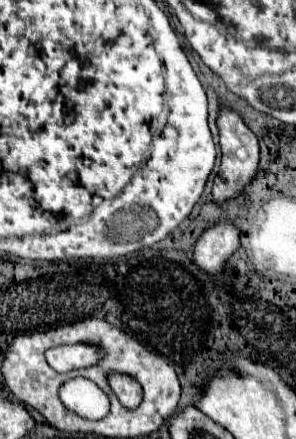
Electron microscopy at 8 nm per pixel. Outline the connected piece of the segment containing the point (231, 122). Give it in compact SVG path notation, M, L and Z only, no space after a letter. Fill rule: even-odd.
M228 108L220 110L218 118L218 130L220 130L220 150L222 150L222 164L220 164L220 178L214 180L212 196L216 202L224 202L230 196L236 196L242 192L242 188L250 182L250 178L258 170L258 158L260 158L260 148L254 132L244 124L242 116L238 112L232 112Z

